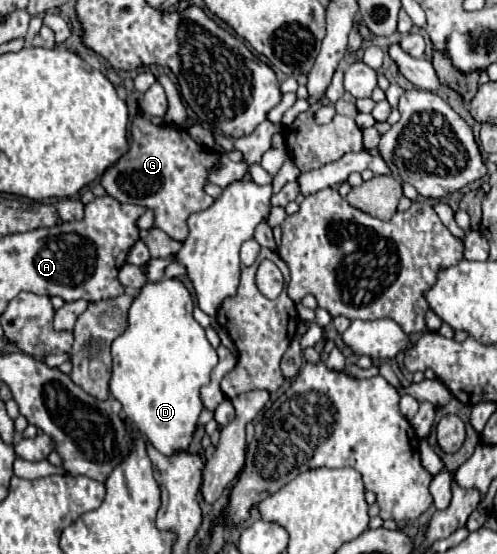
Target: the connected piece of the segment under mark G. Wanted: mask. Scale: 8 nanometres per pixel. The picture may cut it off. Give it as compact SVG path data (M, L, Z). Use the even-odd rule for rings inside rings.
M141 113L131 121L129 147L129 153L111 165L99 183L119 203L151 209L155 213L153 225L157 229L177 241L185 241L189 233L187 217L213 203L213 197L205 193L205 185L209 183L209 171L217 167L217 153L195 143L187 131L171 125L157 127L141 117Z

